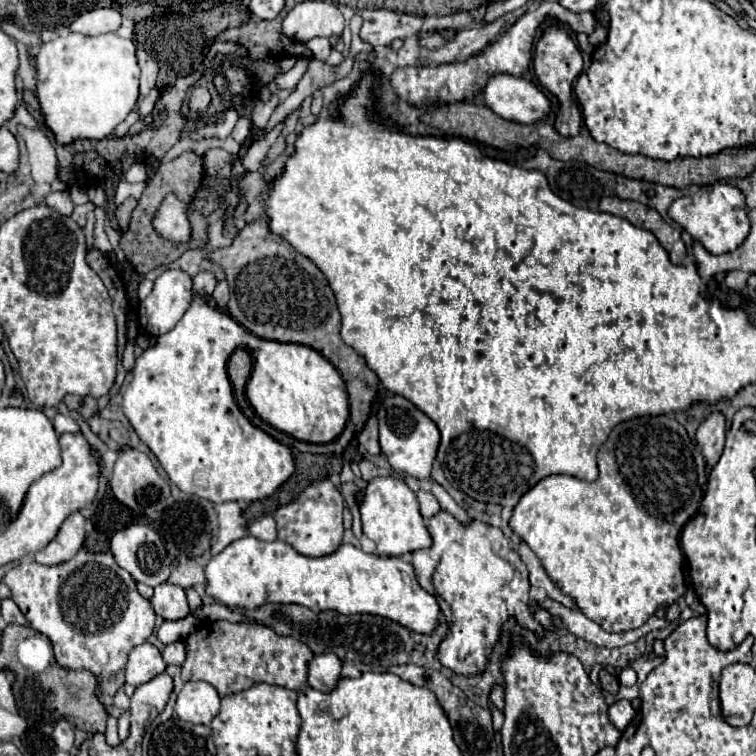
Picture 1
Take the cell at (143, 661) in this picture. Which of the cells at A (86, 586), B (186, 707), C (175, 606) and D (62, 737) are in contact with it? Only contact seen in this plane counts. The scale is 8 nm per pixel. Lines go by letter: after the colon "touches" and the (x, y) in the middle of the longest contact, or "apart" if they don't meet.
A: touches (127, 659)
B: apart
C: apart
D: apart

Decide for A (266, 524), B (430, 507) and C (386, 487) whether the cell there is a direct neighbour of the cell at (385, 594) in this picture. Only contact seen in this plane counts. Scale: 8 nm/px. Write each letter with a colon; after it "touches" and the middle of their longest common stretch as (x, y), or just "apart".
A: touches (262, 539)
B: apart
C: touches (387, 556)

